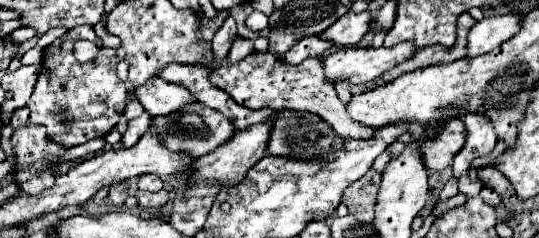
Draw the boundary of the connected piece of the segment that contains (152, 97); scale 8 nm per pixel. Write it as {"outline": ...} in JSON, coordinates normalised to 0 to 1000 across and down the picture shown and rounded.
{"outline":[[[301,328],[278,336],[267,361],[252,370],[252,403],[278,487],[312,487],[364,429],[364,412],[349,387],[349,370]]]}

